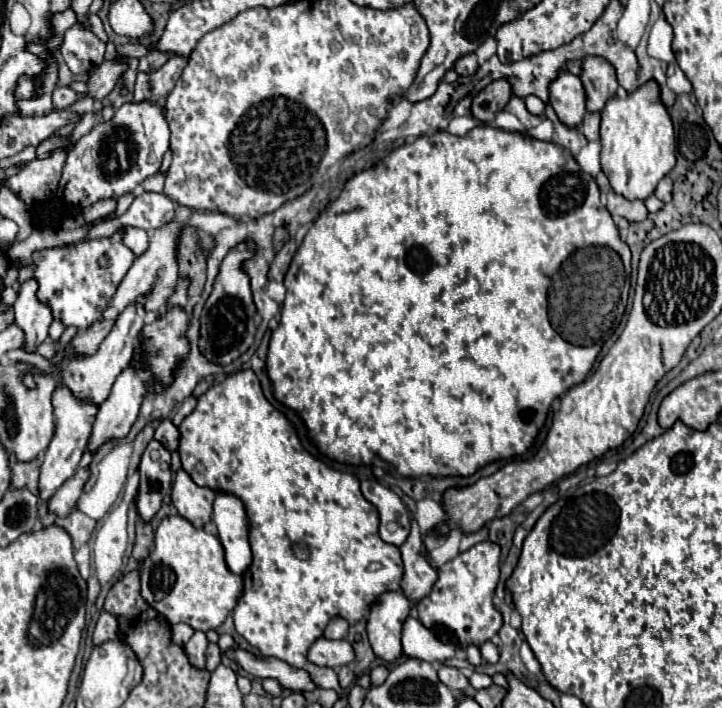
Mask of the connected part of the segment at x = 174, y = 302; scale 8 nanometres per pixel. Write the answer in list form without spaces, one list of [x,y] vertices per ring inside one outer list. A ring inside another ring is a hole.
[[[178,280],[176,292],[174,292],[174,296],[168,300],[168,306],[184,306],[184,304],[186,304],[186,288],[188,288],[188,282],[186,282],[186,280]]]

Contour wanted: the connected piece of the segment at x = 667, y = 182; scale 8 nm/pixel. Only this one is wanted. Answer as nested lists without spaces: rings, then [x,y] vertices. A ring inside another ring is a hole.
[[[664,176],[660,180],[660,184],[656,186],[654,196],[658,196],[662,202],[670,202],[672,200],[672,180],[670,180],[670,176]]]

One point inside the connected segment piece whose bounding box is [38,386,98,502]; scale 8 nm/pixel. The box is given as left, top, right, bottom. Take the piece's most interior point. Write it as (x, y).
(74, 419)

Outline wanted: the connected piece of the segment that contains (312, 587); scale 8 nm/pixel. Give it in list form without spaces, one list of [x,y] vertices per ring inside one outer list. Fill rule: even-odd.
[[[252,370],[236,372],[224,382],[214,384],[198,398],[196,408],[184,418],[184,426],[180,424],[178,430],[182,470],[198,486],[234,494],[246,506],[254,560],[242,574],[244,594],[232,612],[236,632],[262,656],[274,656],[294,668],[306,670],[320,688],[340,690],[336,672],[324,672],[324,668],[308,662],[306,654],[308,646],[322,636],[332,618],[342,616],[348,624],[356,624],[368,616],[368,610],[372,610],[382,592],[400,588],[404,574],[400,548],[386,544],[378,536],[378,510],[362,496],[360,484],[352,474],[326,466],[302,448],[286,416],[264,398]],[[298,544],[308,546],[308,558],[296,556]],[[370,562],[380,562],[382,568],[368,572],[366,566]]]

